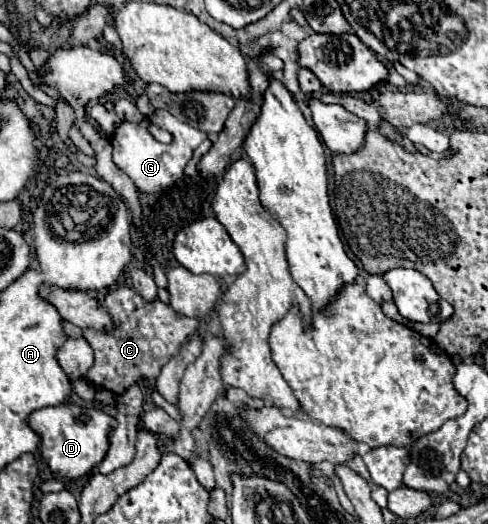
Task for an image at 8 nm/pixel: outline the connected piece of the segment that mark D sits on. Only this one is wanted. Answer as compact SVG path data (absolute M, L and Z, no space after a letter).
M68 401L68 403L62 403L60 407L46 407L46 409L34 411L30 415L30 425L42 437L40 451L48 467L60 477L76 479L86 475L104 459L110 447L110 431L114 429L116 419L100 409L84 407Z

